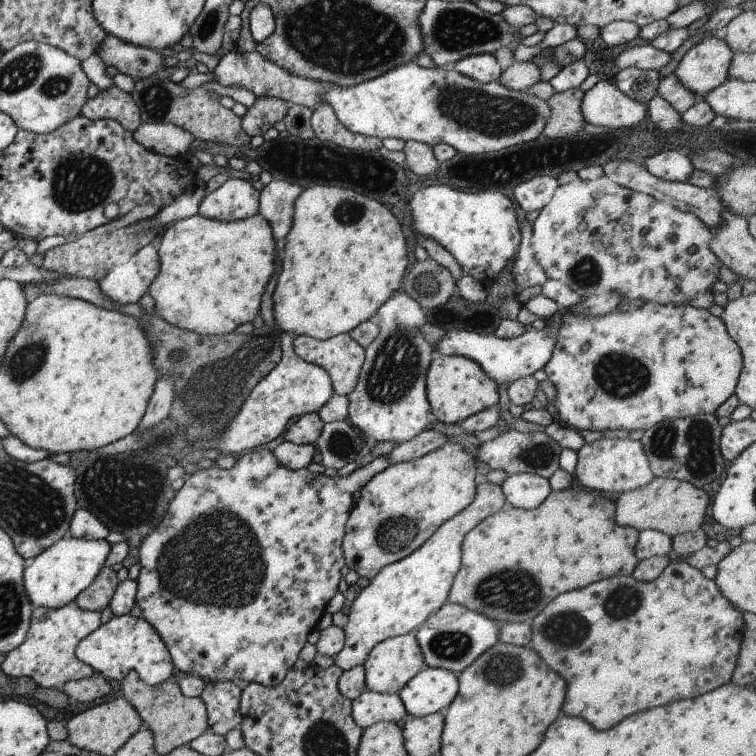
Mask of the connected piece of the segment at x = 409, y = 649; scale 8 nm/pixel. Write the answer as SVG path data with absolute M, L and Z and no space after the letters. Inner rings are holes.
M405 633L378 642L367 655L364 666L364 683L367 691L374 693L396 693L425 666L424 658L414 633Z

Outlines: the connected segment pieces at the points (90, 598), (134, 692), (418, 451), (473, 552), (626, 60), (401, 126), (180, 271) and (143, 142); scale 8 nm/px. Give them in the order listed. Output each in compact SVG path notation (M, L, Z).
M101 567L92 584L74 598L76 605L88 611L100 612L107 608L120 582L115 573L112 567Z
M131 671L119 681L119 685L123 698L131 703L141 717L142 724L153 733L154 749L160 755L169 754L177 747L188 745L208 727L204 702L199 697L186 697L180 691L176 677L169 678L161 684L148 685L137 673Z
M423 430L413 439L395 445L389 453L381 457L387 457L392 464L415 460L437 450L443 443L447 443L447 437L441 432Z
M568 488L551 491L543 504L535 510L517 510L507 502L503 510L489 515L471 532L465 534L459 570L455 573L446 602L457 603L469 610L481 612L487 618L503 622L531 622L535 612L541 612L557 594L583 588L591 582L609 576L629 576L638 563L634 555L639 533L633 527L621 528L613 522L615 506L611 500L587 492Z
M643 44L624 50L614 60L615 66L613 68L615 70L617 68L621 70L623 67L634 66L638 69L653 69L658 71L665 64L669 64L671 53L657 50L651 44Z
M415 63L400 64L393 70L350 86L324 86L326 95L321 103L328 104L345 128L363 136L400 138L404 141L421 141L430 147L445 143L456 152L466 155L495 152L541 136L550 113L547 103L524 91L505 88L499 81L478 83L459 74L454 68L423 68Z
M195 214L191 217L187 217L173 223L168 224L162 229L158 240L156 241L157 254L160 262L160 269L157 276L153 279L153 282L149 285L148 292L154 300L154 308L148 314L148 319L160 319L167 324L176 326L180 329L193 331L198 335L227 335L231 331L235 331L235 328L241 324L249 324L255 320L257 312L259 312L259 302L261 302L261 296L265 292L265 286L269 282L269 278L275 274L275 260L279 258L275 254L275 239L272 235L270 224L257 214L249 218L244 218L238 221L218 221L211 220L210 218L202 217L199 214Z
M140 123L132 136L143 148L169 158L186 156L194 136L172 124Z

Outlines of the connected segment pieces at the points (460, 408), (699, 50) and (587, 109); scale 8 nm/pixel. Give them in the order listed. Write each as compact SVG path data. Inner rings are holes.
M433 355L426 372L426 397L430 412L437 420L458 424L468 416L497 405L496 382L469 357Z
M720 34L705 38L683 54L673 74L699 99L727 80L732 53Z
M604 80L583 93L579 108L585 123L610 129L635 128L647 116L645 104L635 102Z

